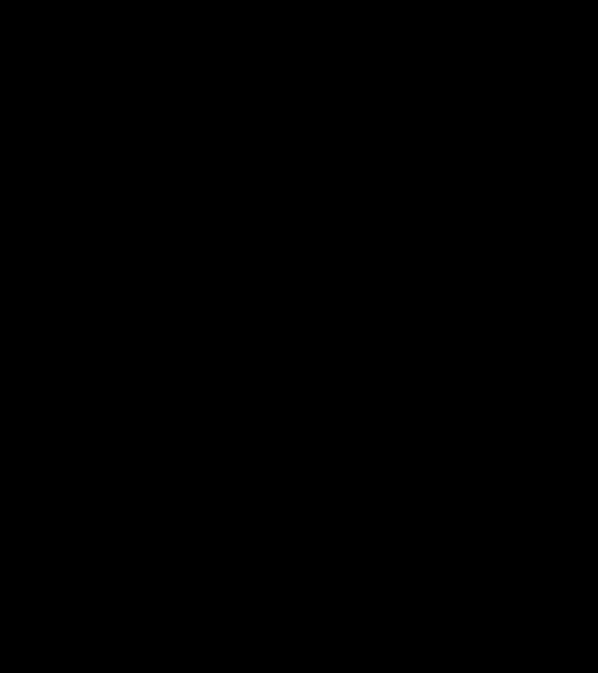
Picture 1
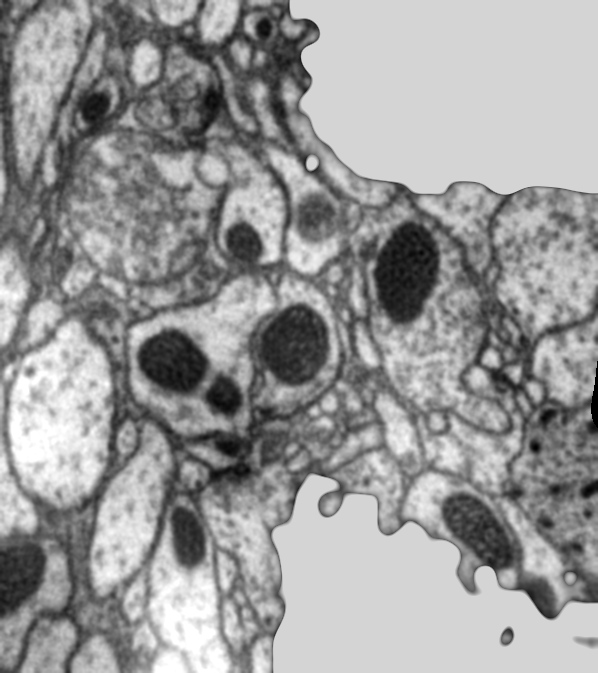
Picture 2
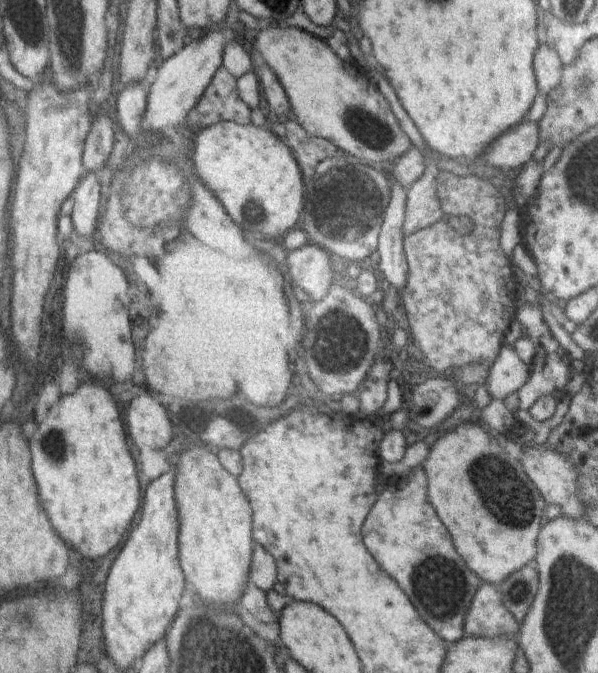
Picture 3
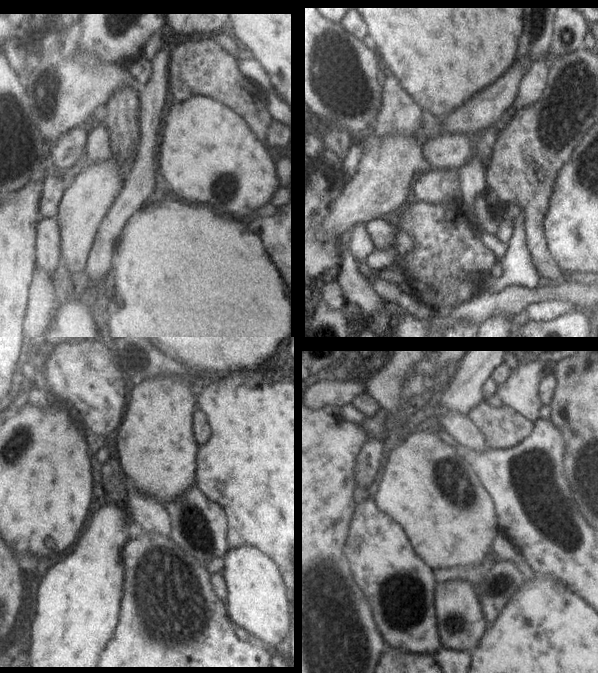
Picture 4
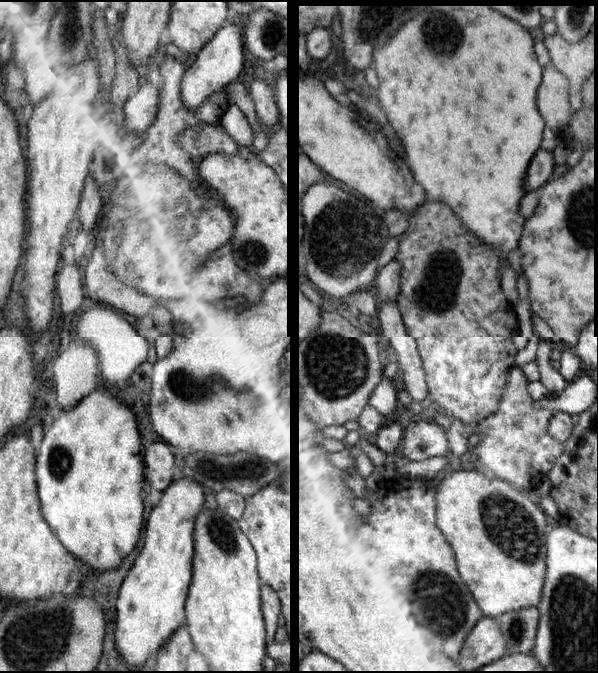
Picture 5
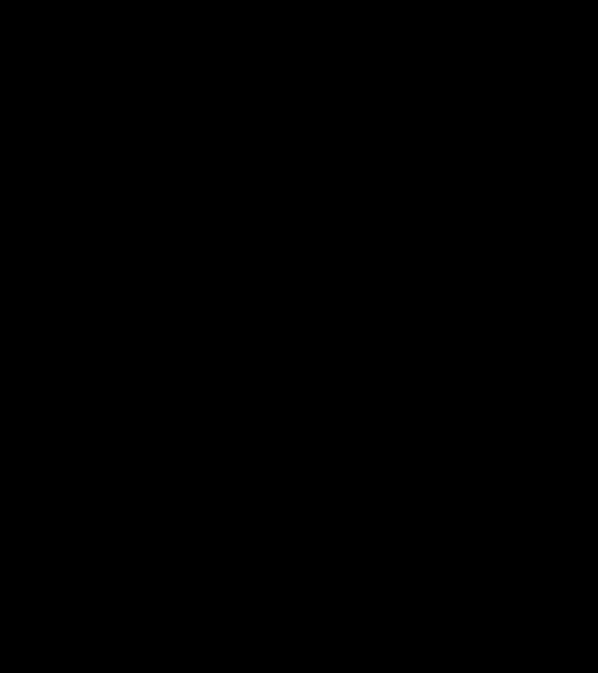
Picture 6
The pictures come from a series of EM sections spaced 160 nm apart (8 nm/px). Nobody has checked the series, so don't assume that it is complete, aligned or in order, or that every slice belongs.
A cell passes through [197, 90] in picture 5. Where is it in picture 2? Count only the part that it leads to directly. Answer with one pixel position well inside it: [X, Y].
[219, 21]

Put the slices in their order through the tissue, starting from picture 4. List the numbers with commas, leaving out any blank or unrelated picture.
4, 3, 5, 2

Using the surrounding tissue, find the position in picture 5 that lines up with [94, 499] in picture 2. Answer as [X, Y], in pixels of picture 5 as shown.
[131, 532]

